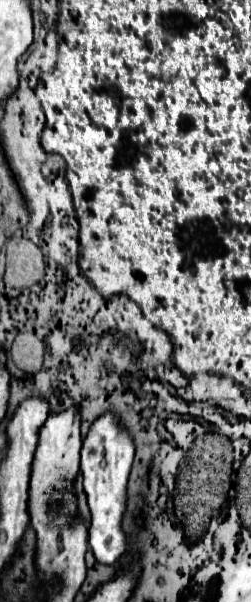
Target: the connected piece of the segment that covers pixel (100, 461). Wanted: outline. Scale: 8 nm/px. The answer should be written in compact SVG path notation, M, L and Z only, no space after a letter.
M106 413L94 421L84 439L80 451L80 471L84 475L84 491L88 495L88 507L92 513L90 521L90 549L96 561L114 565L126 553L126 533L122 531L122 519L126 511L126 485L128 473L134 459L134 443L130 435L118 425L112 413Z

